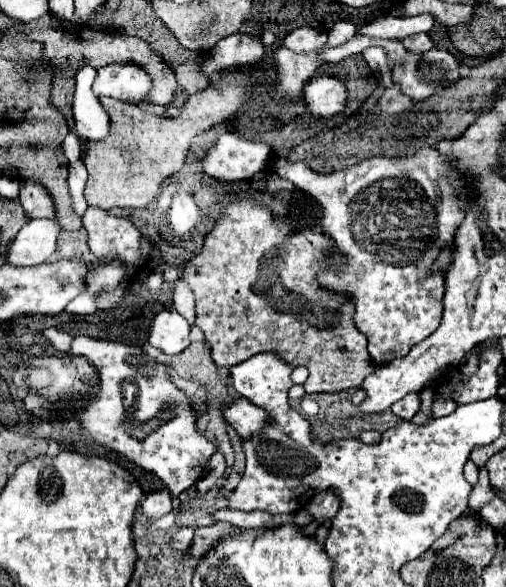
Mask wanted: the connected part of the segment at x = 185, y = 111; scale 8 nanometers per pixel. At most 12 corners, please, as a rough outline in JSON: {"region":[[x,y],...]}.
{"region":[[221,73],[171,119],[111,97],[85,155],[87,203],[151,205],[189,141],[249,99]]}

